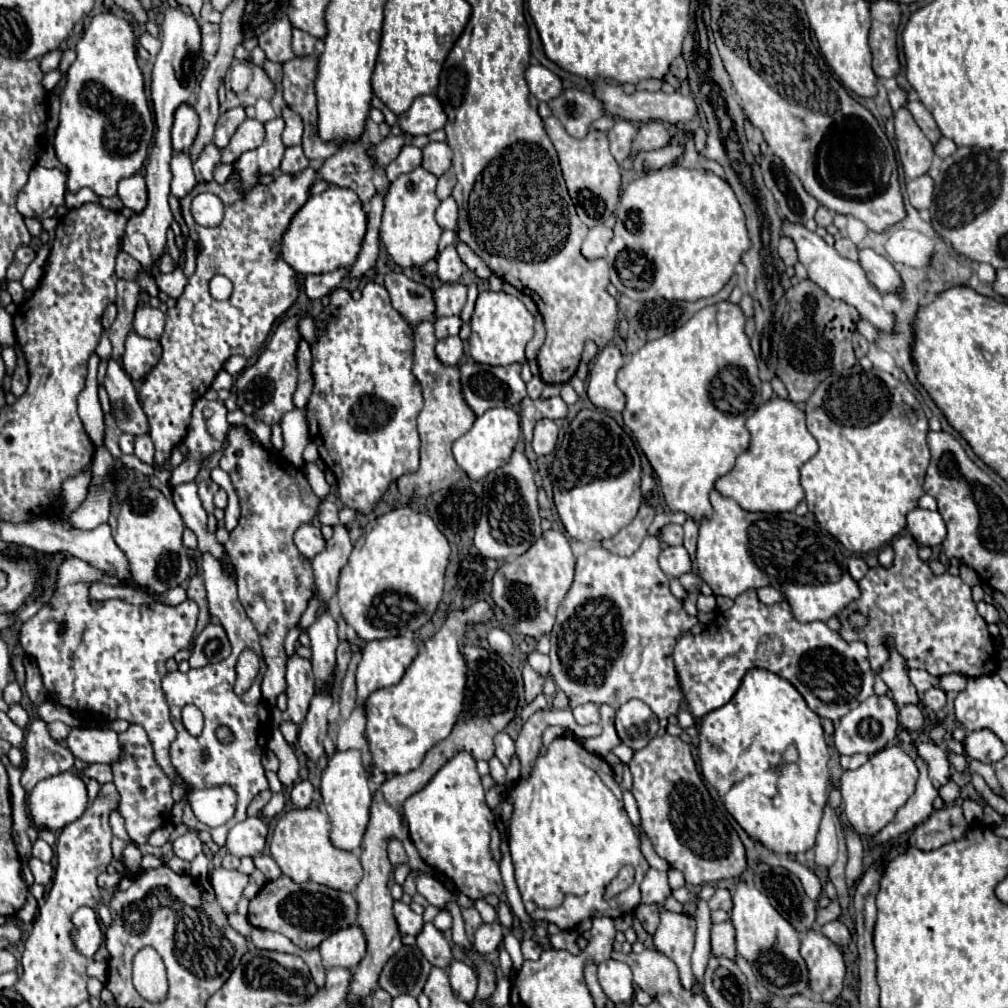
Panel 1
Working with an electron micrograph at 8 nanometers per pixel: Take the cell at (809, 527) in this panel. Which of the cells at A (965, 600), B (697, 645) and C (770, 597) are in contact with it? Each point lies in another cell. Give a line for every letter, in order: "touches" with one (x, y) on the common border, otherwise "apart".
A: touches (852, 601)
B: touches (798, 619)
C: touches (774, 587)

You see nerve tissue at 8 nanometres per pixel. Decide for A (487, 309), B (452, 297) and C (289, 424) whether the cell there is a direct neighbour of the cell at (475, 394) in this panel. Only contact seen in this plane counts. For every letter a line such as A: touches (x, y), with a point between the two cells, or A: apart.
A: touches (496, 365)
B: apart
C: apart

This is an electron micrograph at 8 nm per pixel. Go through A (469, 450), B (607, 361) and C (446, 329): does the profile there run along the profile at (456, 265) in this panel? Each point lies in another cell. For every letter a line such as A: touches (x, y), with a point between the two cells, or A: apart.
A: apart
B: apart
C: apart

